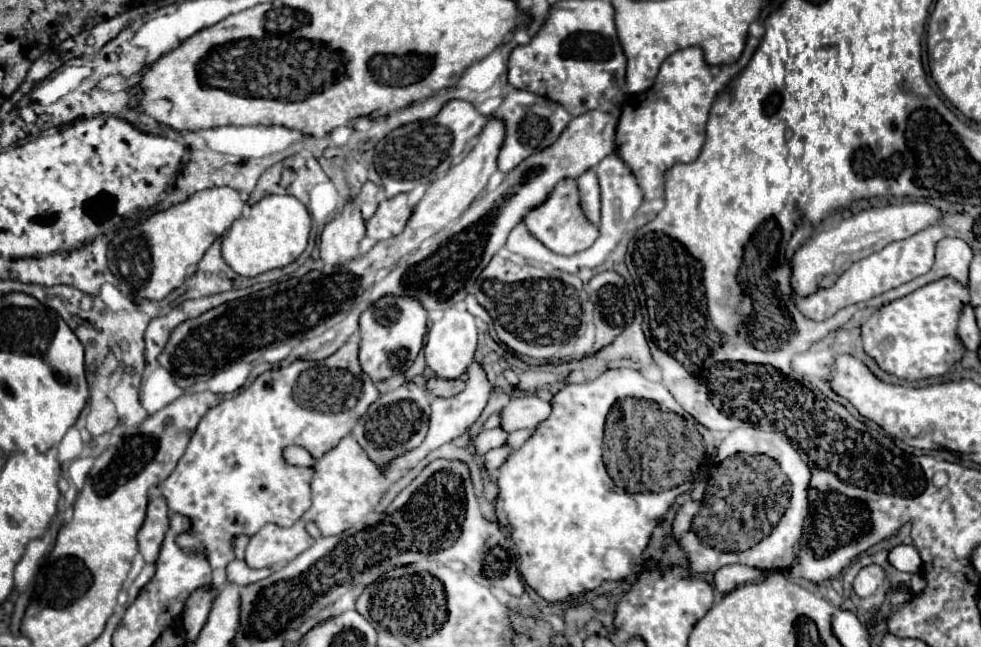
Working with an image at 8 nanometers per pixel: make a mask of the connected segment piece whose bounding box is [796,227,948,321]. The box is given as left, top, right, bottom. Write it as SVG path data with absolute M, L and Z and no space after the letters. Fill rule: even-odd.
M928 227L908 239L902 241L894 241L890 245L886 245L882 251L872 253L866 259L860 259L856 263L850 265L850 269L836 281L834 287L824 289L824 291L816 291L812 295L808 295L806 299L798 299L796 305L800 305L800 313L812 321L824 321L828 317L832 317L838 309L846 307L846 305L854 305L860 301L868 301L880 293L886 293L888 289L896 289L902 283L912 281L914 277L920 277L924 273L928 273L928 269L934 263L934 249L936 243L940 239L944 239L948 233L944 227Z

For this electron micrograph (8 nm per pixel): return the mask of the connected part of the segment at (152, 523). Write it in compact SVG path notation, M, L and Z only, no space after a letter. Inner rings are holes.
M160 495L150 499L144 525L138 531L138 551L142 553L146 563L154 563L158 559L158 551L164 541L166 529L168 529L168 507L164 497Z

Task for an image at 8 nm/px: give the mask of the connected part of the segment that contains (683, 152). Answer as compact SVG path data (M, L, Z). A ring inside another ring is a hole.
M748 37L742 57L734 65L708 65L702 59L702 49L688 47L672 53L660 67L656 83L638 95L630 95L622 107L616 127L616 155L630 167L644 199L664 197L664 173L676 163L690 163L698 157L704 137L708 109L716 95L736 77L750 61L758 47L758 39Z

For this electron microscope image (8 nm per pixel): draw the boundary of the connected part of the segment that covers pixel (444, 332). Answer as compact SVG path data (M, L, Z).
M452 307L444 311L444 317L436 323L432 323L428 335L426 335L426 345L424 345L424 355L428 367L442 379L458 379L466 373L466 367L474 359L476 351L476 341L478 341L478 331L476 331L476 321L474 317L462 309L462 307Z

